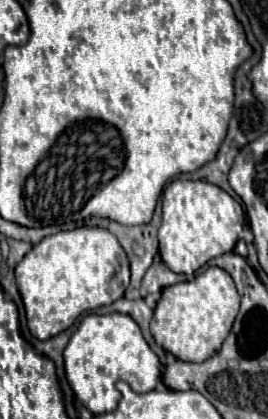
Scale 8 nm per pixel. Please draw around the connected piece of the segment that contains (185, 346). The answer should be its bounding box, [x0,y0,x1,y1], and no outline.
[151,266,239,362]

